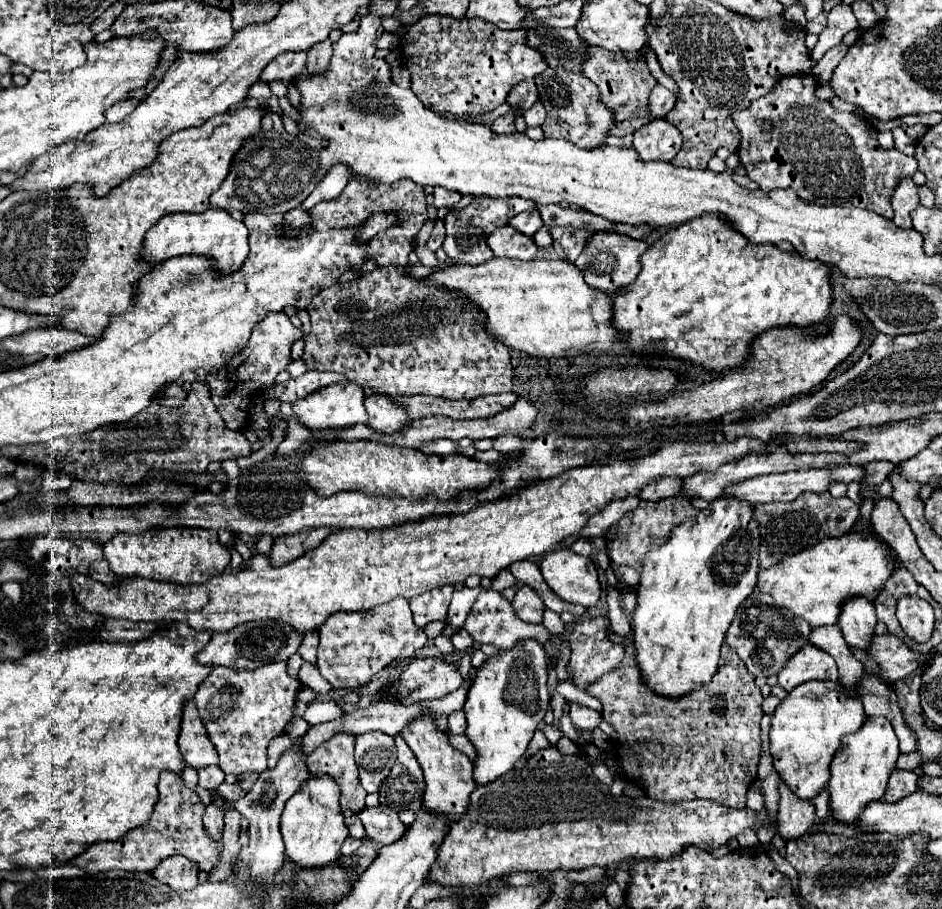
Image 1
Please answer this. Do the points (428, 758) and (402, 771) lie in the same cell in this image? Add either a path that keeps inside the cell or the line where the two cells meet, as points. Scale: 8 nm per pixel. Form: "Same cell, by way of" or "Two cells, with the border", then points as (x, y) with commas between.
Two cells, with the border (401, 735), (409, 745), (409, 748), (415, 753), (423, 769), (426, 788), (422, 799), (422, 809)

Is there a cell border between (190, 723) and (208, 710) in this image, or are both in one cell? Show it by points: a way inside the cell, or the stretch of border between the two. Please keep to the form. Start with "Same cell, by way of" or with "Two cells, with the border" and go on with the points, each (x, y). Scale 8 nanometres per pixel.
Two cells, with the border (194, 699), (199, 716), (201, 717), (203, 724), (205, 725), (206, 733), (209, 735), (209, 740), (213, 743), (214, 749), (217, 751), (218, 765)

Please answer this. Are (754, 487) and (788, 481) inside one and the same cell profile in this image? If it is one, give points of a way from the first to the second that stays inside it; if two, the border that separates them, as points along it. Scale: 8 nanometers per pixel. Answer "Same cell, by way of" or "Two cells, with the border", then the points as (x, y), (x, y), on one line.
Same cell, by way of (767, 490), (774, 479)

